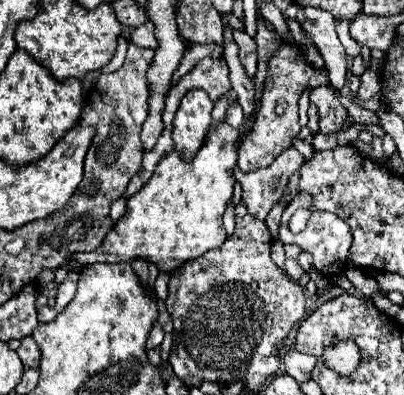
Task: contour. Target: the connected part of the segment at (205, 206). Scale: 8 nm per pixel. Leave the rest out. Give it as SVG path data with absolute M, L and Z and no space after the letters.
M225 120L211 128L203 140L203 146L199 152L185 162L179 152L169 152L167 156L161 158L157 164L151 180L127 200L127 210L125 214L115 222L113 230L105 236L103 244L95 252L75 252L69 256L69 260L79 262L81 266L93 264L93 262L131 262L135 258L145 258L157 264L159 270L175 270L183 262L191 262L199 256L203 256L207 250L219 248L227 236L223 228L223 212L227 208L227 202L231 200L235 178L233 178L233 168L237 166L239 158L239 130L227 124Z

